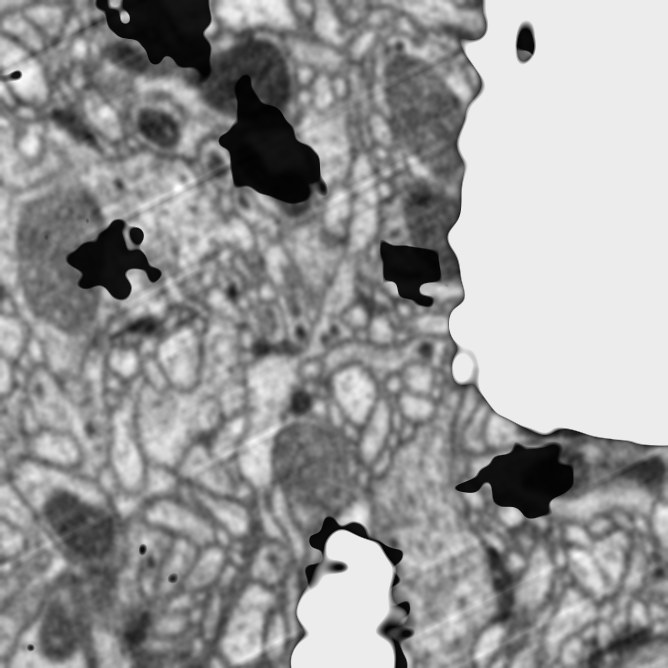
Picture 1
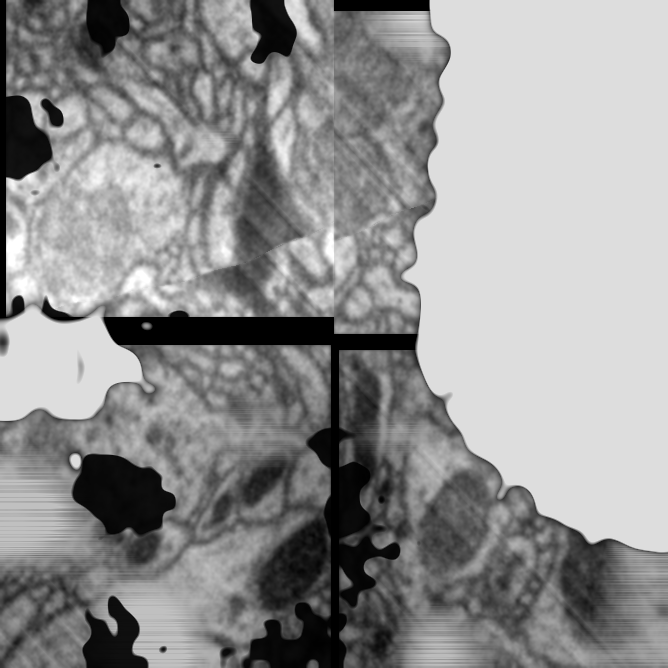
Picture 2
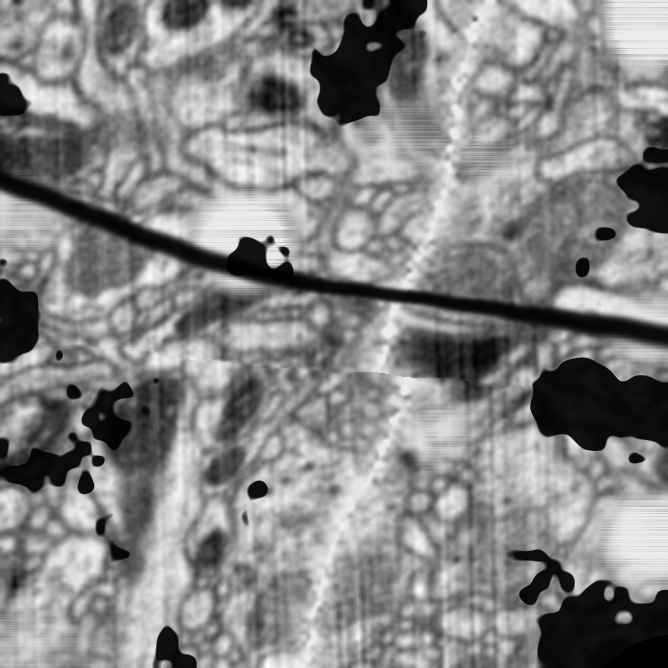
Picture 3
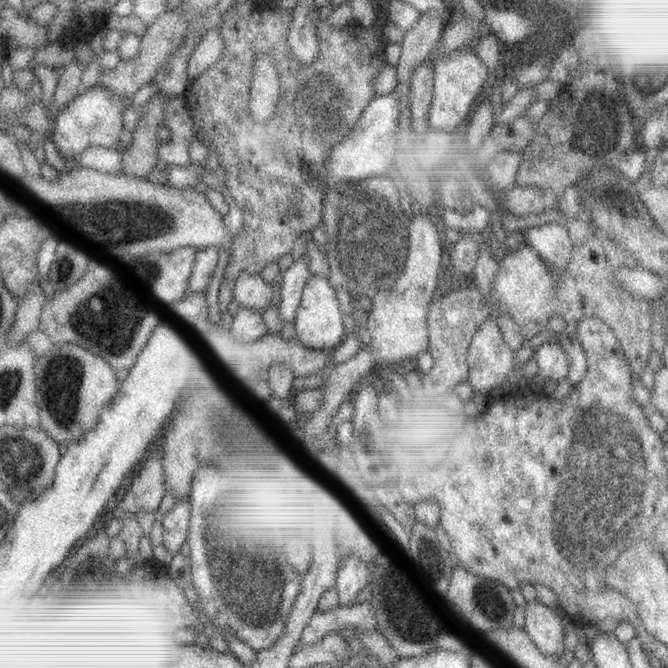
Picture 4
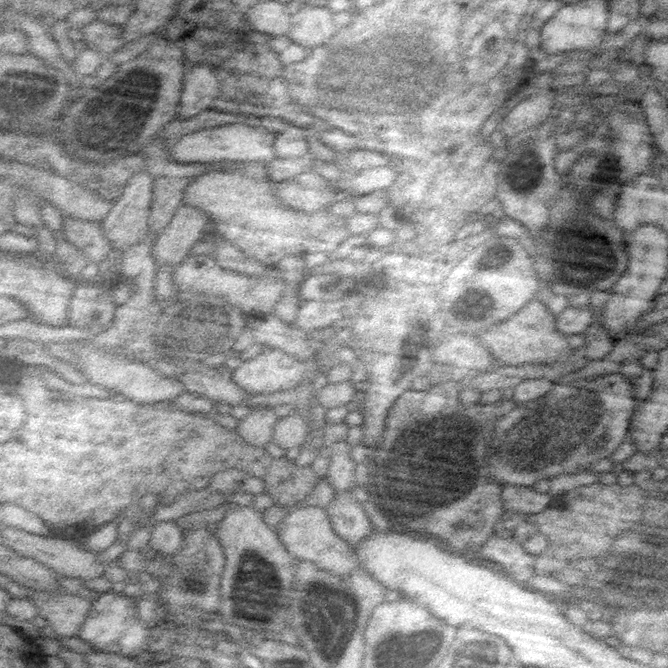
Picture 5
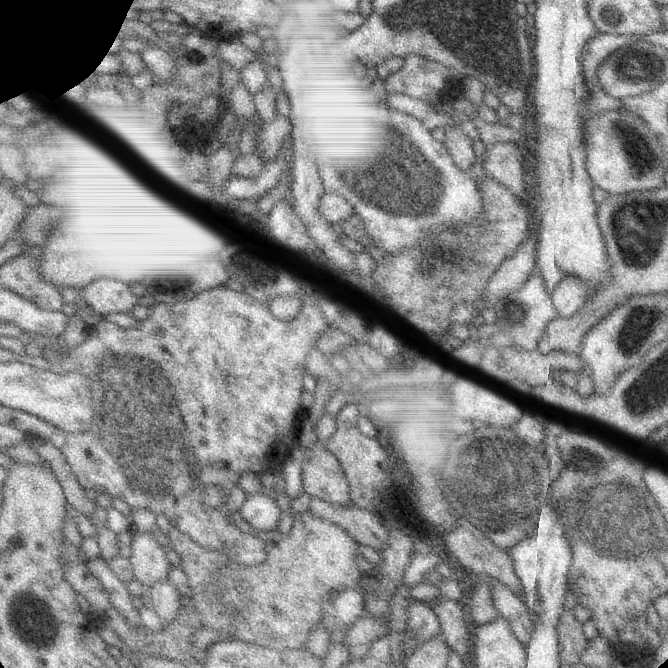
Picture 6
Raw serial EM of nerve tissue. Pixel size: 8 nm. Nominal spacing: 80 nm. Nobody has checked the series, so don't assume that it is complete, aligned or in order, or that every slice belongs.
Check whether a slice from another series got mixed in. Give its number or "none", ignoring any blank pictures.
none

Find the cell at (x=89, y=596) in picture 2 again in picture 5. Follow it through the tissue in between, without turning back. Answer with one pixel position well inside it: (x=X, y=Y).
(x=523, y=117)

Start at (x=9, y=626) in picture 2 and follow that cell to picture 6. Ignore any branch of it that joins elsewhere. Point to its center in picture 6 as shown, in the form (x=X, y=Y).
(x=1, y=304)

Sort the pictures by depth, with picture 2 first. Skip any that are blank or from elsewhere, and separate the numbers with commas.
2, 3, 6, 4, 1, 5

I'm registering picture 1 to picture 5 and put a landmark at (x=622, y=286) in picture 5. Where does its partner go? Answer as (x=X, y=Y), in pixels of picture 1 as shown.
(x=286, y=32)

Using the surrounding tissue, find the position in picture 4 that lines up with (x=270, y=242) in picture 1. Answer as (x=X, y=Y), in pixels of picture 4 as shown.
(x=384, y=481)

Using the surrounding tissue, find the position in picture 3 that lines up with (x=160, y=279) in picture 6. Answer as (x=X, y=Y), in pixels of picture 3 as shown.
(x=201, y=553)

